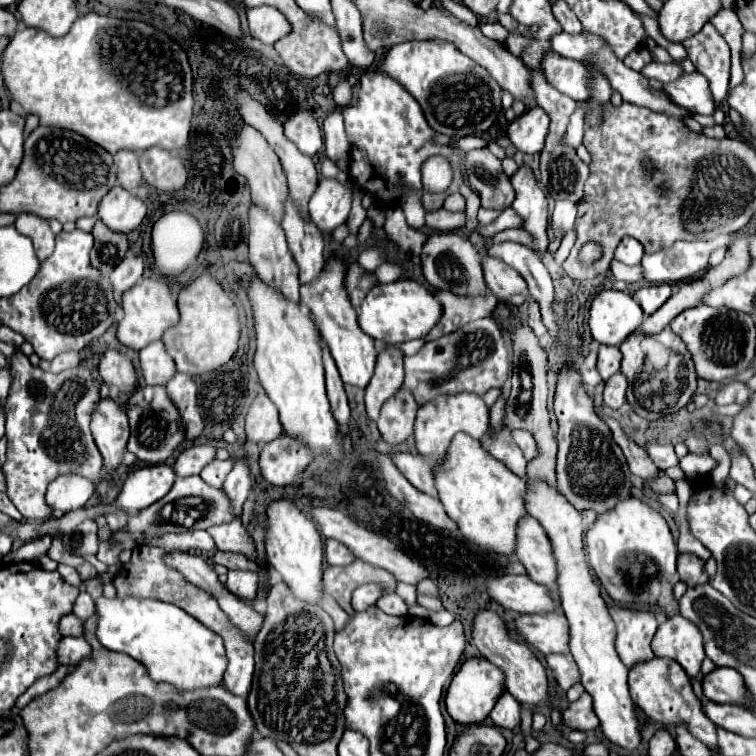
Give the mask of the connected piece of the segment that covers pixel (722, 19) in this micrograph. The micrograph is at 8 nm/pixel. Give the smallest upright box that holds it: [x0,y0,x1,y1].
[710,9,742,87]

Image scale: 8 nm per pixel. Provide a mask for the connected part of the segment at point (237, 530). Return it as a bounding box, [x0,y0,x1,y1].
[208,519,258,561]

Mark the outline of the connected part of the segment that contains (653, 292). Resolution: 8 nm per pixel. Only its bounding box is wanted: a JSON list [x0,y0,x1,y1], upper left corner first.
[634,283,672,315]

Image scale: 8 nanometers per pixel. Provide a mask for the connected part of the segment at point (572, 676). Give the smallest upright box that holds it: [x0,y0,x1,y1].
[546,653,580,691]

